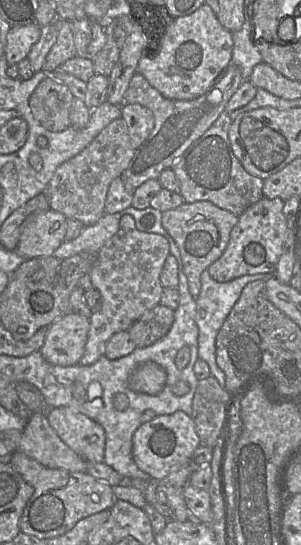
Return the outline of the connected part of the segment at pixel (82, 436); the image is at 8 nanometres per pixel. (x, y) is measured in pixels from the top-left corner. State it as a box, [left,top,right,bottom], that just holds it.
[46,407,106,462]

